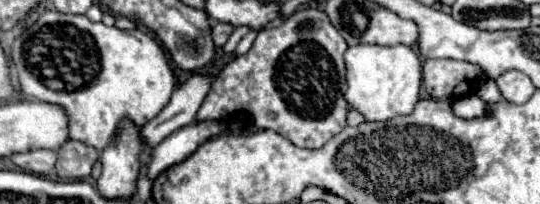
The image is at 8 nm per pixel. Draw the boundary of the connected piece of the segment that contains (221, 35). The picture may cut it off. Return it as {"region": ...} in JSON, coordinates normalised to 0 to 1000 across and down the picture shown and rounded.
{"region":[[[394,108],[391,118],[391,167],[394,167],[394,206],[398,225],[413,225],[420,206],[420,186],[428,176],[428,157],[435,147],[428,118],[413,118],[413,108]]]}

